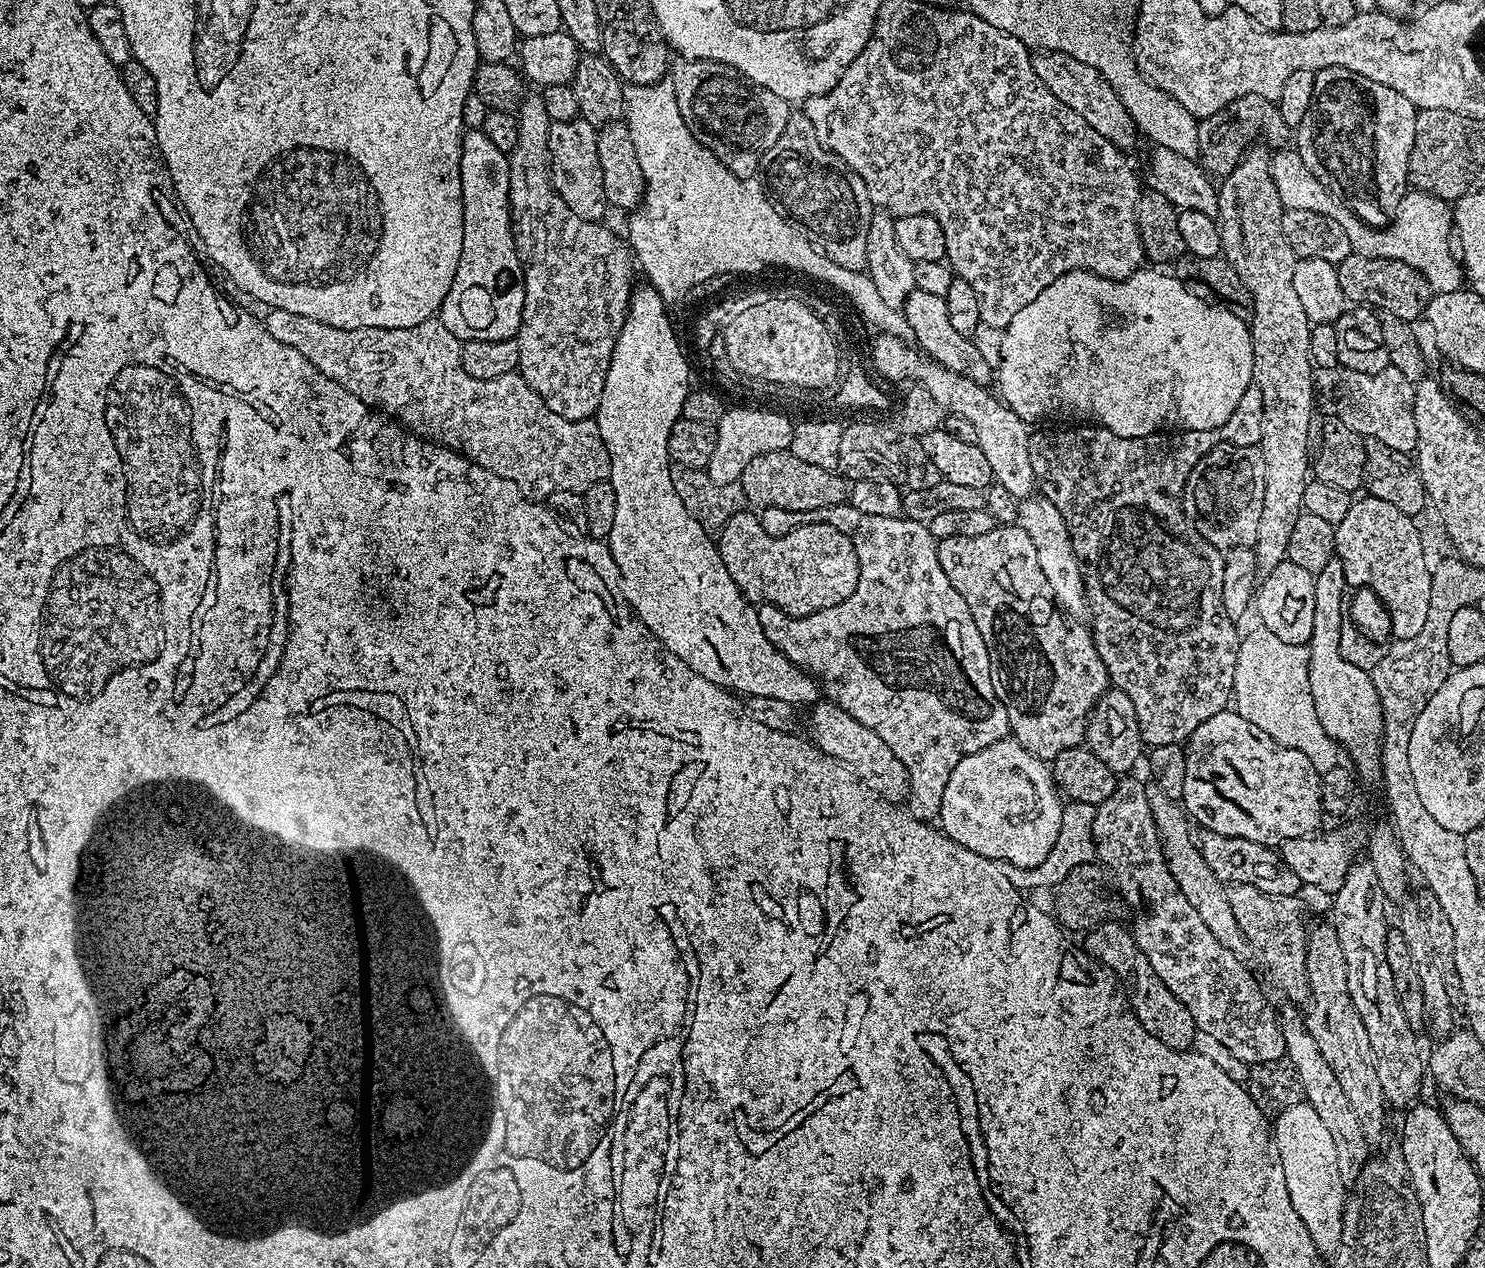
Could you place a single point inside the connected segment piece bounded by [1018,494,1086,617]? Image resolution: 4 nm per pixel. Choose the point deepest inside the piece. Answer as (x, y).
(1039, 517)

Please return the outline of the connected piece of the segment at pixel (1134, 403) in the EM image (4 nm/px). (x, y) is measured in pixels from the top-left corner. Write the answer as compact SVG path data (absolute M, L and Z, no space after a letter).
M1091 270L1082 272L1067 272L1062 274L1034 302L1022 306L1018 314L1014 314L1014 322L1010 322L1004 329L1002 338L1002 358L998 365L999 395L1005 404L1014 410L1026 422L1044 420L1047 416L1057 416L1060 422L1087 422L1092 426L1108 428L1116 436L1122 438L1138 438L1139 436L1154 436L1165 430L1210 430L1222 426L1230 414L1240 404L1242 394L1253 387L1252 367L1254 354L1252 353L1252 334L1245 321L1234 318L1230 310L1213 304L1207 300L1199 300L1193 292L1185 288L1181 280L1175 275L1163 276L1163 271L1144 272L1137 270L1125 280L1107 280L1102 276L1095 276Z

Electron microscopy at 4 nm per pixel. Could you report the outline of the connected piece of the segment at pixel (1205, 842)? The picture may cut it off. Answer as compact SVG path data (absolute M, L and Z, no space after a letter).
M1200 828L1195 833L1194 843L1200 856L1214 870L1214 874L1224 886L1249 884L1271 896L1296 896L1302 885L1298 874L1286 866L1286 862L1275 847L1258 842L1250 842L1250 838L1234 838L1226 834L1218 834L1209 828Z

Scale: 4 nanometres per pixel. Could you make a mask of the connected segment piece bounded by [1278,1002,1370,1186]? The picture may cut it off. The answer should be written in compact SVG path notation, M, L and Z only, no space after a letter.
M1291 1002L1279 1005L1278 1019L1287 1063L1291 1064L1292 1069L1298 1074L1298 1082L1304 1091L1303 1099L1310 1106L1314 1106L1314 1111L1318 1113L1318 1118L1322 1118L1326 1130L1330 1130L1330 1138L1334 1138L1334 1154L1338 1162L1340 1181L1345 1186L1352 1186L1359 1182L1360 1171L1368 1160L1369 1137L1364 1135L1362 1122L1358 1122L1358 1114L1354 1114L1354 1106L1350 1106L1338 1078L1334 1078L1334 1072L1327 1065L1326 1058L1322 1058L1322 1052L1315 1045L1314 1038L1310 1038L1297 1005Z

